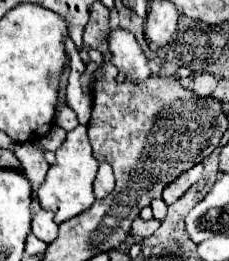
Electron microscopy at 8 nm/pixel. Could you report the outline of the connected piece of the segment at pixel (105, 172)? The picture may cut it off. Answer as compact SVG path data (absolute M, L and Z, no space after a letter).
M103 162L99 166L99 172L97 172L97 178L95 178L95 184L93 184L93 192L95 192L95 198L105 198L111 190L115 188L115 176L113 176L113 170L107 162Z

